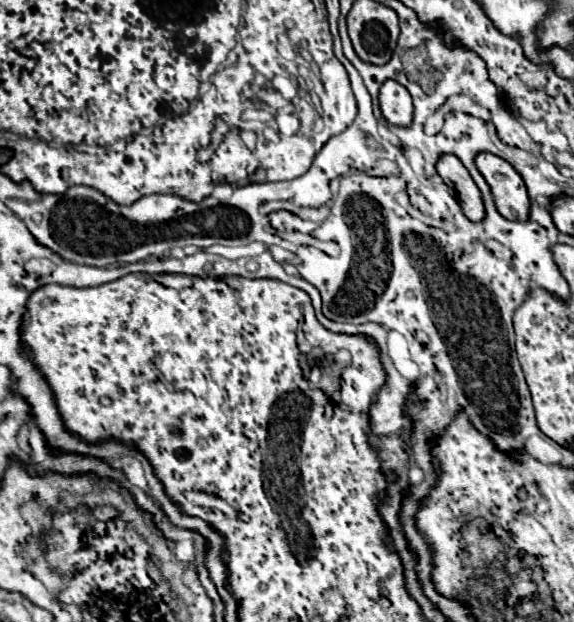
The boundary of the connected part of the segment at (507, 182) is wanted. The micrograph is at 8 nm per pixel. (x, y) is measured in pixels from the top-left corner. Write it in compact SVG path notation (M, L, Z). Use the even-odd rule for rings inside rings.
M477 153L475 165L491 187L497 211L511 221L525 221L529 215L529 195L521 175L493 153Z

